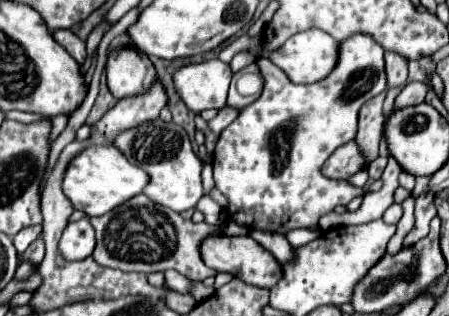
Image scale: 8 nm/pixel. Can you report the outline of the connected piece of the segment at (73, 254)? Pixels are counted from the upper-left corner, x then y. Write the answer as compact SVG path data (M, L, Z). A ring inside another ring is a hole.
M89 219L69 223L61 235L59 251L65 261L81 261L89 257L95 249L95 231L91 229Z

